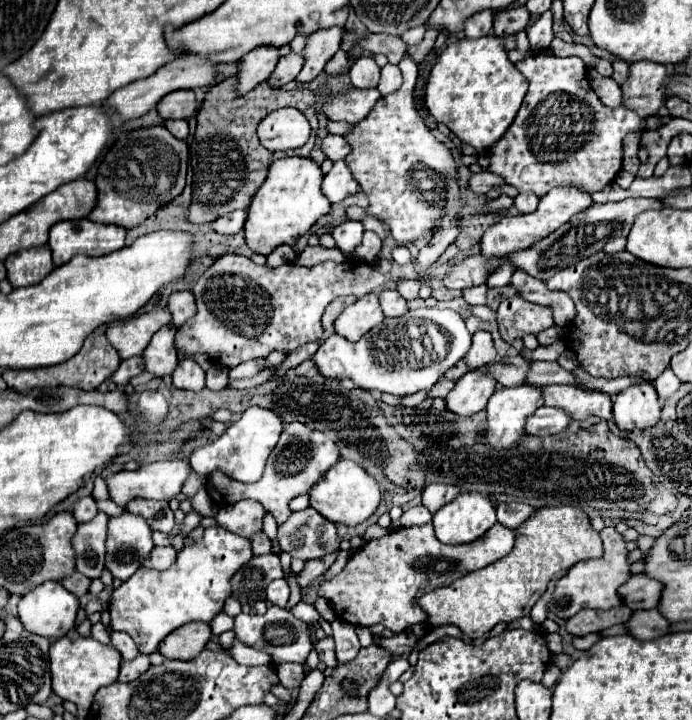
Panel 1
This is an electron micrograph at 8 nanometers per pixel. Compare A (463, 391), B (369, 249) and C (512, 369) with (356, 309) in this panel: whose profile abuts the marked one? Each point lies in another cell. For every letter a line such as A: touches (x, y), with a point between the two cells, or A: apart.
A: apart
B: apart
C: apart

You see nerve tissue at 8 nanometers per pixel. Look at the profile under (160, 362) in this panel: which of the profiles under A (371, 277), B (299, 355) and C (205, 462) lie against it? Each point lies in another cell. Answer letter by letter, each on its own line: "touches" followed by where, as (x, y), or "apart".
A: touches (174, 339)
B: apart
C: apart

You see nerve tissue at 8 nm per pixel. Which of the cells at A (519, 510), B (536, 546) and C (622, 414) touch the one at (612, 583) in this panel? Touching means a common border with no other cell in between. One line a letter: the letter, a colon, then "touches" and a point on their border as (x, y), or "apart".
A: apart
B: touches (592, 559)
C: apart

